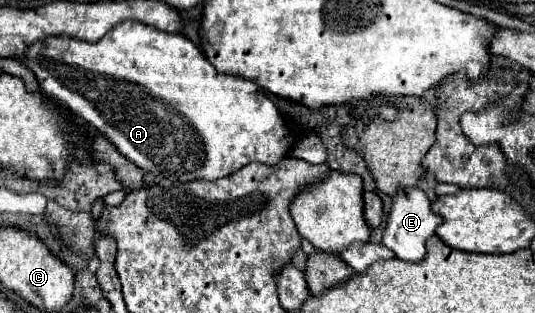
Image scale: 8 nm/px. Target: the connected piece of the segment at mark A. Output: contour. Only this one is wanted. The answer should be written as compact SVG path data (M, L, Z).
M122 21L96 43L86 43L74 37L34 41L34 45L26 49L26 61L20 63L36 75L46 95L68 105L80 119L106 135L124 157L136 163L142 171L150 171L158 177L176 177L178 181L216 181L252 161L276 165L288 155L290 145L300 137L298 131L284 123L276 105L254 81L218 73L190 39L144 23Z

